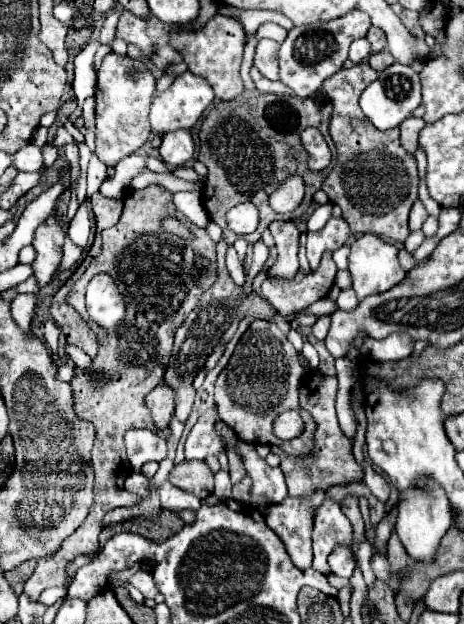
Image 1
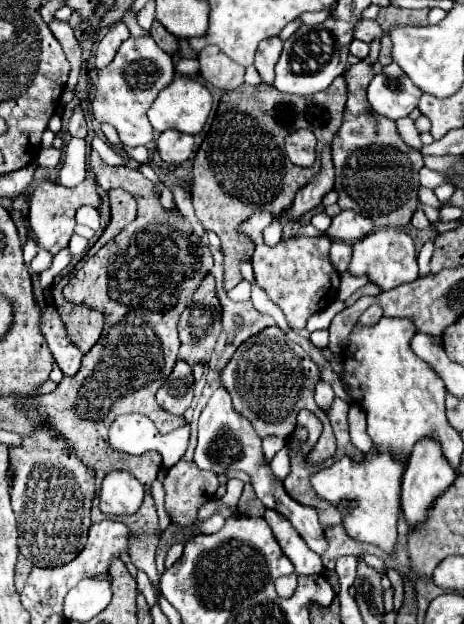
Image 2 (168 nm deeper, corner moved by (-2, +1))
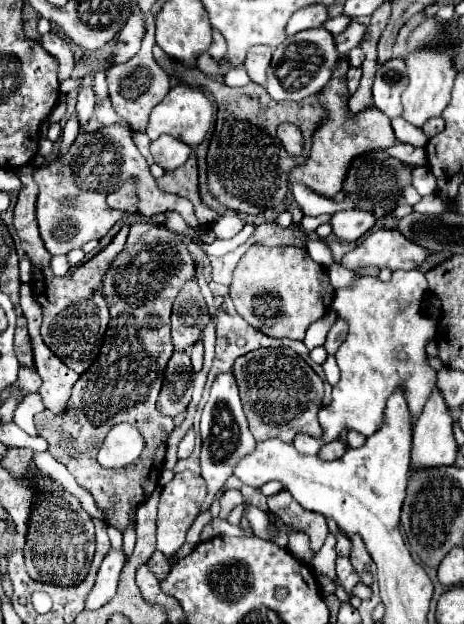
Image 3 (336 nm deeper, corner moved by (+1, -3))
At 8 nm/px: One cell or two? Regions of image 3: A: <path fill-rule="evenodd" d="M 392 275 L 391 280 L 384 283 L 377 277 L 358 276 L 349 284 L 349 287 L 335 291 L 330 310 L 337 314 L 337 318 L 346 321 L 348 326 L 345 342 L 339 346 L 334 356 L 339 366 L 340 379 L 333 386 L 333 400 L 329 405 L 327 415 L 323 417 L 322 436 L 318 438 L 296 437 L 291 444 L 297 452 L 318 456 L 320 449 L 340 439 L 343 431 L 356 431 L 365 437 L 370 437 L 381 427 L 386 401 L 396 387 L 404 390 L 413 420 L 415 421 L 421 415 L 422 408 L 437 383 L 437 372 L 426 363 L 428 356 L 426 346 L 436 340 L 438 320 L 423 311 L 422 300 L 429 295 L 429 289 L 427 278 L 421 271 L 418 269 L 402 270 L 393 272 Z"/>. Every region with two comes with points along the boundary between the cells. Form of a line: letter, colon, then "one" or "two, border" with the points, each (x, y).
A: one

